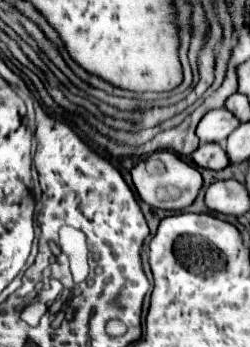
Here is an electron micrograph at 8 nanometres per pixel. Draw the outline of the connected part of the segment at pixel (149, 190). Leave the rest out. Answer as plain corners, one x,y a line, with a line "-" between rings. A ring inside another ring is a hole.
156,151
156,153
148,155
146,159
140,159
132,167
130,175
132,175
132,183
144,203
158,207
158,209
168,209
168,211
180,211
180,209
188,207
196,199
196,195
202,187
200,173
172,151

